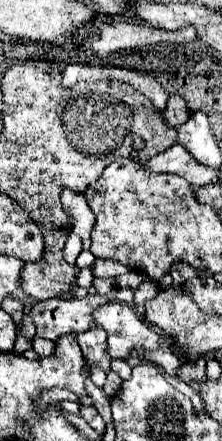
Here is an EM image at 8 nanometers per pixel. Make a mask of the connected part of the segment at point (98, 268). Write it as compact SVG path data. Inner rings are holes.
M95 260L93 264L93 276L95 278L111 278L111 276L117 276L117 274L125 274L125 272L131 272L131 268L127 266L121 266L119 262L111 262L111 260Z

